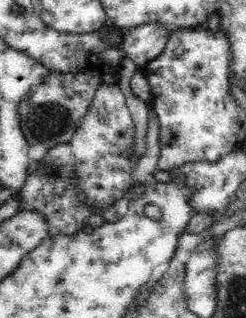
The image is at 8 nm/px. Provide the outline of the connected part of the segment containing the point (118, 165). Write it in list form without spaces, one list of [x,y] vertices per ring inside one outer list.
[[[101,84],[92,99],[90,108],[85,113],[81,125],[71,140],[65,145],[57,144],[47,150],[40,163],[48,163],[54,167],[56,176],[47,176],[41,170],[28,173],[23,187],[16,193],[18,209],[22,211],[38,211],[46,217],[48,233],[51,236],[73,235],[87,224],[85,219],[90,215],[99,215],[101,209],[113,205],[117,199],[125,197],[127,189],[132,185],[132,171],[136,163],[129,158],[129,147],[134,143],[135,125],[131,113],[125,104],[125,96],[119,84]]]

